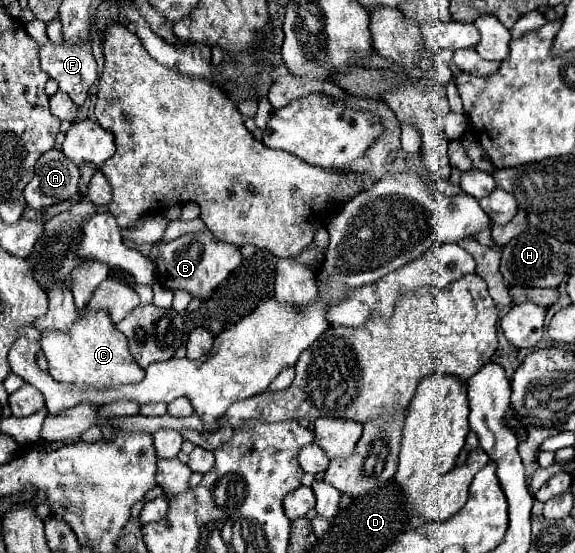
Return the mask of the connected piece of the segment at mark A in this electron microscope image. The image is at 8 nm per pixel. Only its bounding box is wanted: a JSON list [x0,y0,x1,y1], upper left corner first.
[23,149,79,209]

